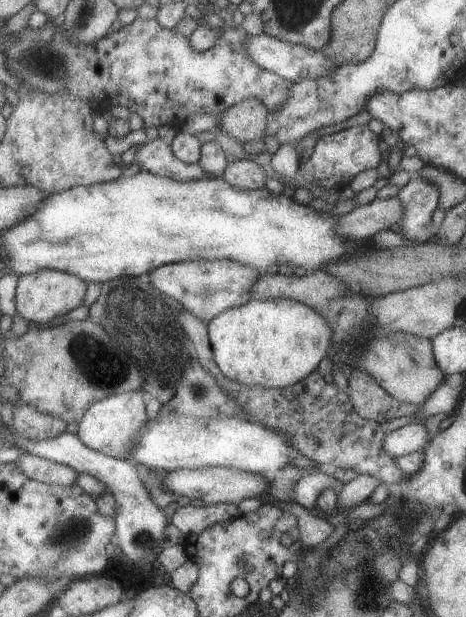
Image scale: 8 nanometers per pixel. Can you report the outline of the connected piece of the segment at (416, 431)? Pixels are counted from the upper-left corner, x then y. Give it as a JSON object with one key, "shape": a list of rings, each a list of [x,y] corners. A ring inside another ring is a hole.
{"shape":[[[424,421],[404,424],[384,434],[382,447],[385,453],[394,459],[422,449],[428,441],[428,431],[423,423]]]}

